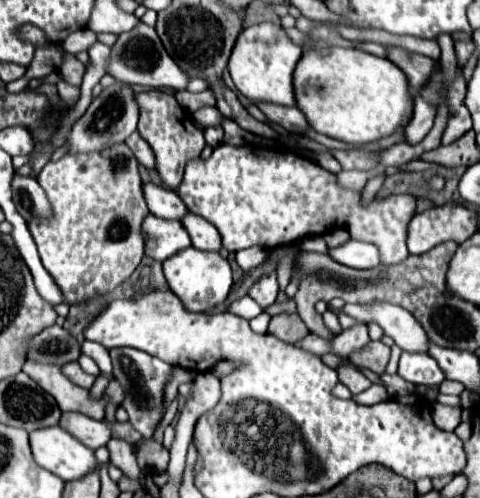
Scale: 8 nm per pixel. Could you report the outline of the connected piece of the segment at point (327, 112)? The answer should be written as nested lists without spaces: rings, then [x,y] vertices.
[[[321,48],[301,56],[295,76],[295,100],[313,130],[347,144],[367,144],[391,136],[409,124],[413,92],[405,72],[387,58],[357,48]]]

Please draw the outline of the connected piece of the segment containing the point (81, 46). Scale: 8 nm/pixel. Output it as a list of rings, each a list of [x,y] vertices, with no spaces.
[[[77,30],[77,32],[73,32],[73,34],[69,34],[67,36],[67,40],[63,42],[63,48],[67,50],[67,48],[71,48],[71,52],[73,54],[77,54],[77,52],[83,52],[83,50],[89,50],[93,44],[97,42],[97,34],[93,32],[93,30]]]

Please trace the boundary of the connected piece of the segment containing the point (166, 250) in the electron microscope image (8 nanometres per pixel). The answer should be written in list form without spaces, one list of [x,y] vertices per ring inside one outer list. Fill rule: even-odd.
[[[149,214],[143,220],[143,236],[145,236],[145,254],[159,262],[191,246],[191,238],[181,222],[157,218],[153,214]]]

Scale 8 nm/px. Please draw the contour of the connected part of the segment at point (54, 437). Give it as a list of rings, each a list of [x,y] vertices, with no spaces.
[[[61,426],[35,430],[31,432],[29,442],[35,462],[65,482],[79,480],[101,468],[95,458],[95,450],[81,444]]]

